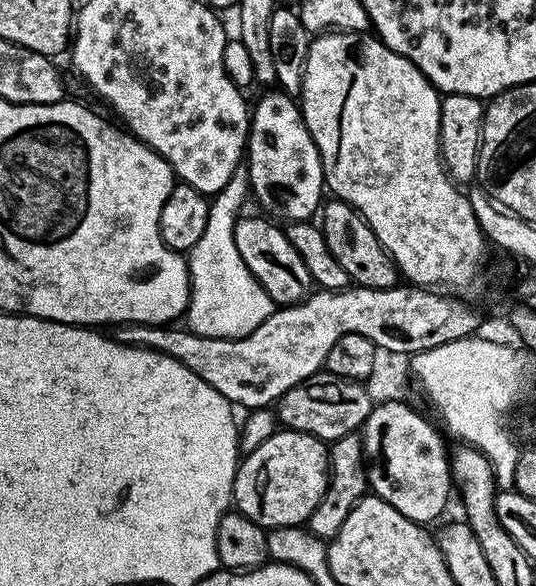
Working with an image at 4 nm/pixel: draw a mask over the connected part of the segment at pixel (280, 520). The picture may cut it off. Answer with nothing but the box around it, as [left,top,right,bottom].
[231,428,329,531]

